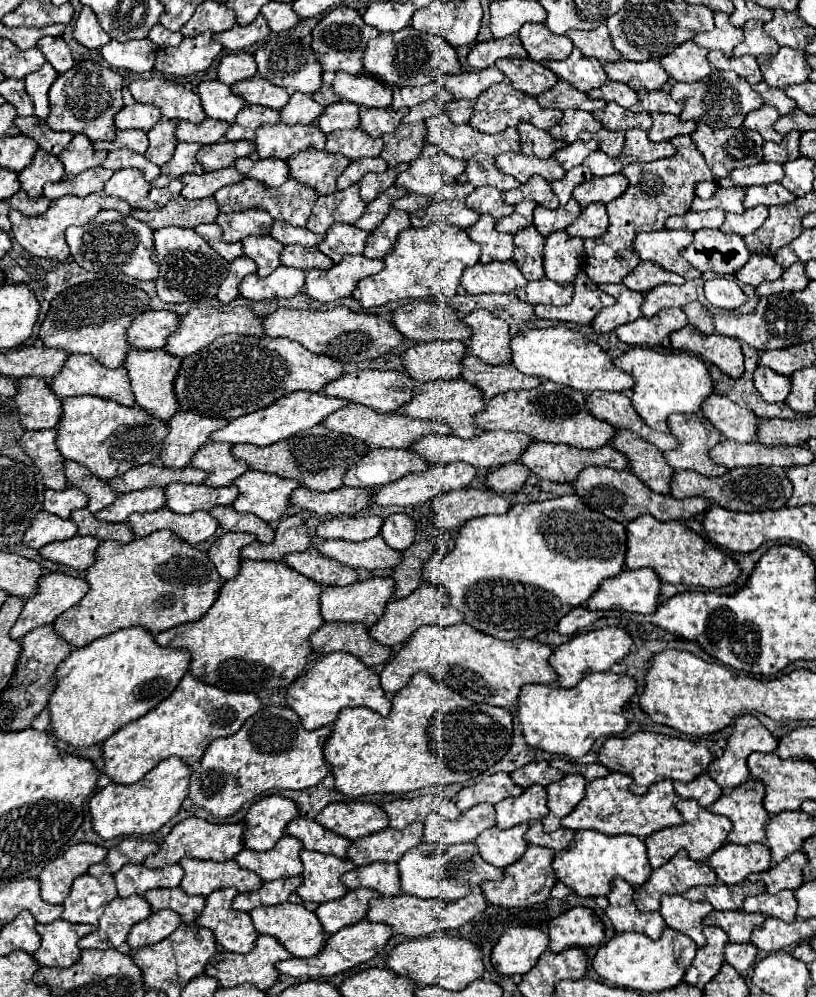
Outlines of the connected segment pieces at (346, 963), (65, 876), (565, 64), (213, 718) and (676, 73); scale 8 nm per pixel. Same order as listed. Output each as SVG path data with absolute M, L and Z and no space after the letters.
M361 920L353 926L347 926L335 934L331 934L325 940L325 946L321 948L321 952L313 958L289 958L277 964L277 970L281 974L289 974L295 978L319 978L319 976L335 976L339 972L345 972L349 968L355 968L367 960L371 960L383 946L385 942L391 938L391 928L387 924L375 924L369 920Z
M75 844L63 856L51 860L39 874L41 898L49 904L63 904L77 876L85 874L91 864L101 862L107 850L95 844Z
M573 48L573 52L565 60L547 60L543 64L561 80L567 80L581 92L589 92L607 82L607 74L603 72L599 60L583 56L577 48Z
M187 672L167 700L103 742L103 774L117 784L135 784L169 756L179 756L185 764L195 768L201 762L209 742L235 734L249 716L259 712L259 708L261 702L255 694L227 692L205 684Z
M693 40L679 44L671 54L663 56L659 62L665 72L677 82L697 82L711 72L711 64L707 60L709 50L697 46Z

